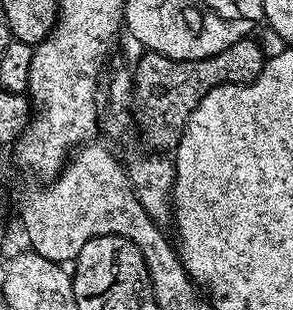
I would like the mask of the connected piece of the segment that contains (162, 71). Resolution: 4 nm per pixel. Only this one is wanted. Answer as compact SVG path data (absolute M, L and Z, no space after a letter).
M250 37L238 39L229 49L221 49L213 57L204 59L170 59L159 55L155 51L147 51L139 59L139 64L133 67L133 90L131 92L131 103L133 104L133 123L139 126L139 135L148 143L150 150L155 153L171 153L179 146L185 125L197 109L197 105L215 87L226 83L251 83L263 68L265 54L254 43Z

